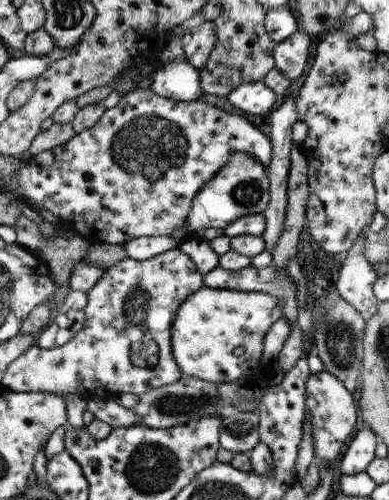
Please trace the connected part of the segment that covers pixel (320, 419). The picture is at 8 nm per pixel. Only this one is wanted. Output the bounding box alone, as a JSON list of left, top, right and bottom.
[305,371,357,469]

